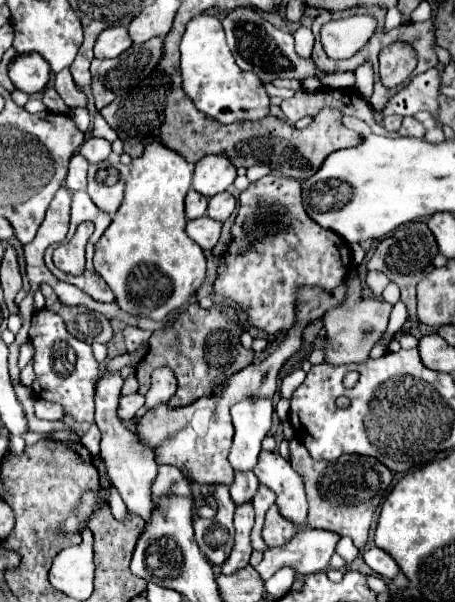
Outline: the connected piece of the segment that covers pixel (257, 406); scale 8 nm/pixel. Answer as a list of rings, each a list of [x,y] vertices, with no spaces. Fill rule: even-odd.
[[[242,400],[232,410],[234,442],[230,450],[230,464],[236,472],[254,470],[258,464],[260,442],[268,434],[272,424],[272,400]]]

